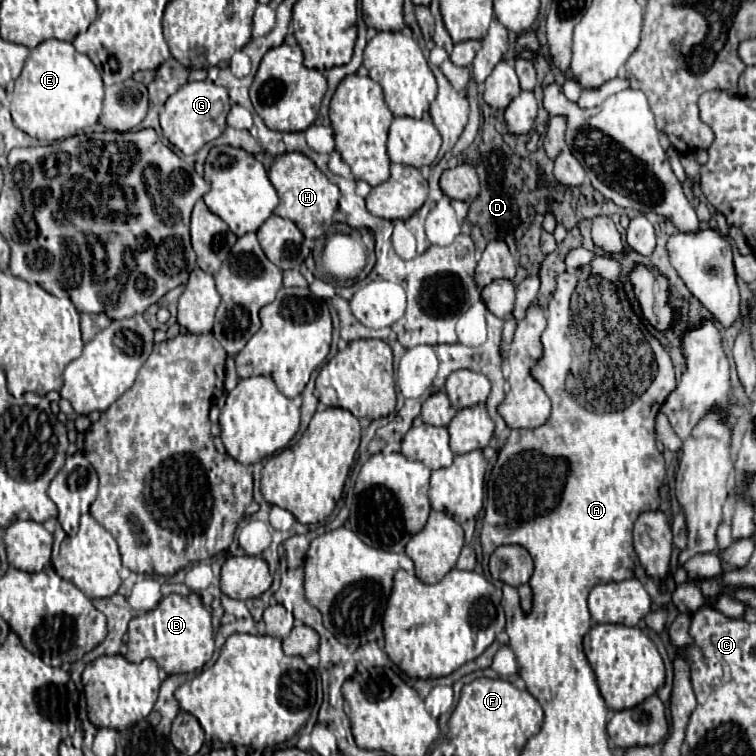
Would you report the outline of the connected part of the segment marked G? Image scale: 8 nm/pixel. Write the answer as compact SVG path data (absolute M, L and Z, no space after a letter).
M211 80L203 82L187 82L181 86L163 106L161 110L161 130L163 136L179 148L183 154L199 152L207 142L219 138L225 130L225 118L229 114L229 94L227 88L213 84Z

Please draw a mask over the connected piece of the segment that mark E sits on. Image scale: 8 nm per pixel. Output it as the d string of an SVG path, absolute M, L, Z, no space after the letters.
M45 40L31 50L21 76L15 80L11 116L19 130L41 140L55 142L93 126L103 108L103 80L95 64L79 54L71 42Z

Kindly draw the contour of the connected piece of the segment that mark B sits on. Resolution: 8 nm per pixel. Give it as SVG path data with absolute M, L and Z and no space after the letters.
M195 592L187 597L169 594L157 604L155 610L129 622L127 648L129 650L125 658L129 662L143 662L145 658L153 658L167 674L197 672L211 660L215 652L211 614Z

